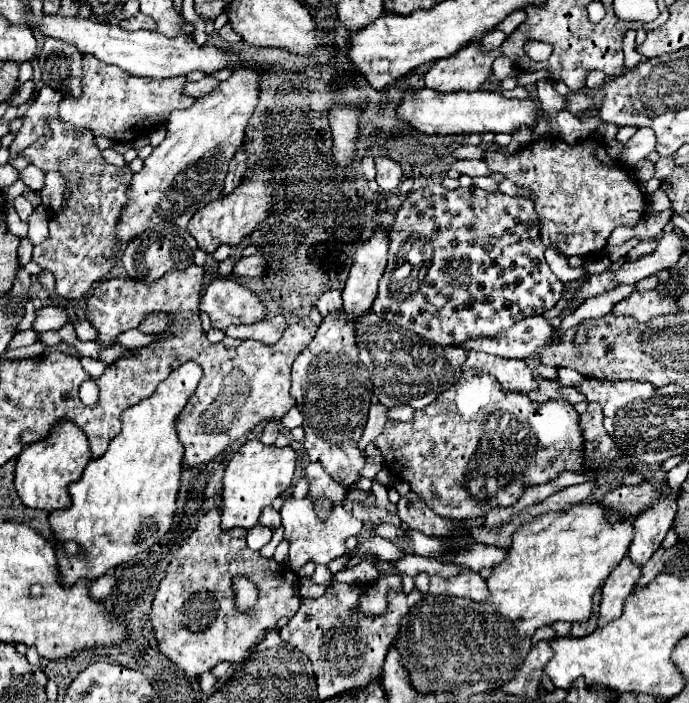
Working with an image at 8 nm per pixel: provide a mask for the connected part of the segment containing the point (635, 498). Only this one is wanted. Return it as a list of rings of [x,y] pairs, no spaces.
[[[642,482],[638,486],[618,486],[616,490],[610,490],[604,498],[602,504],[610,506],[612,510],[616,508],[618,516],[634,518],[638,512],[644,512],[650,508],[656,500],[660,498],[660,488],[652,486],[650,482]]]

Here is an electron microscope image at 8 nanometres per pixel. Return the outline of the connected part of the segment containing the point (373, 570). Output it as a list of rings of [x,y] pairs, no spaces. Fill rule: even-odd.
[[[362,558],[360,564],[352,568],[343,569],[334,576],[336,582],[350,582],[350,584],[367,584],[372,582],[380,574],[378,570],[378,560],[376,558]]]

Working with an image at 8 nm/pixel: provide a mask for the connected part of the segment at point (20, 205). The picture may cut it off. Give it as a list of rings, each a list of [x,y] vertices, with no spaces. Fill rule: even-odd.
[[[19,196],[13,201],[13,207],[15,208],[20,218],[24,221],[27,221],[29,216],[35,210],[34,206],[23,196]]]

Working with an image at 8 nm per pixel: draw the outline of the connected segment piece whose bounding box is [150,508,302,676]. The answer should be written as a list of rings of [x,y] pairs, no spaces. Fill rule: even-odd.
[[[220,508],[206,512],[198,528],[174,554],[158,586],[150,614],[160,650],[188,676],[200,676],[222,660],[244,660],[254,650],[256,640],[274,630],[280,618],[292,618],[302,602],[298,574],[276,564],[272,558],[262,558],[258,552],[252,552],[246,544],[244,528],[224,532],[220,528],[220,516]],[[236,576],[246,576],[258,586],[258,600],[246,612],[234,602],[232,580]]]

